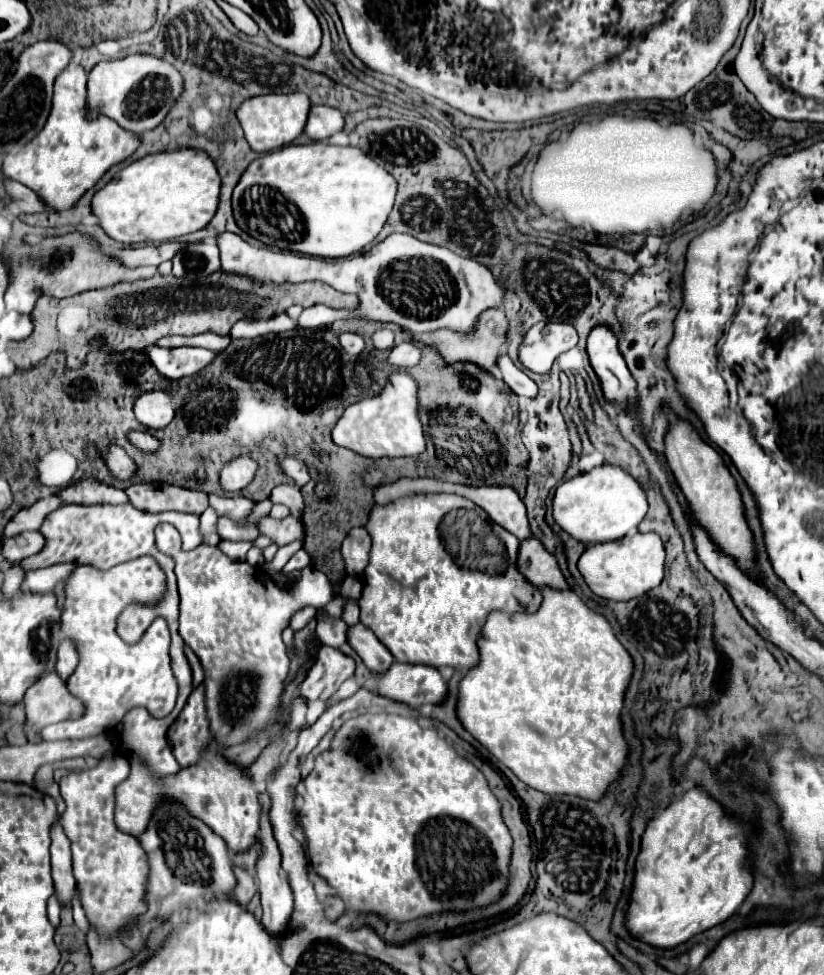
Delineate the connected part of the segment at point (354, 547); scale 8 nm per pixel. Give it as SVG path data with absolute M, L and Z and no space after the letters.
M352 529L346 535L342 543L342 555L346 561L348 575L358 577L364 573L370 559L370 547L372 547L372 541L366 529Z

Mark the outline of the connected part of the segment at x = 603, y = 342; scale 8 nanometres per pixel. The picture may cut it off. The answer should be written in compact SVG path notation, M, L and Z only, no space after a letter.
M596 325L590 331L586 351L596 375L602 381L606 399L626 403L636 397L636 383L618 351L618 337L608 325Z

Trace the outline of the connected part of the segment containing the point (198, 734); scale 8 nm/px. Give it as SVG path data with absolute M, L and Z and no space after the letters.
M200 683L188 697L178 719L168 729L168 743L180 767L194 765L198 757L203 755L206 745L212 743L208 725L210 723L204 705L204 683Z

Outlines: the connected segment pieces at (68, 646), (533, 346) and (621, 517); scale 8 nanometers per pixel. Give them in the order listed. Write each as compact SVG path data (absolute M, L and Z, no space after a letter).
M64 639L58 649L58 663L56 663L58 675L66 681L68 675L74 671L76 663L78 663L78 649L70 639Z
M540 323L534 325L520 347L520 361L534 373L548 373L554 359L576 347L578 333L572 325L564 323Z
M598 465L586 473L580 473L568 481L564 481L554 495L554 519L556 523L570 533L574 539L578 541L586 541L588 545L594 543L606 543L606 541L616 541L624 535L628 535L630 531L634 531L638 527L638 523L644 519L648 511L648 499L646 499L646 491L642 489L642 485L626 471L620 469L618 465Z

